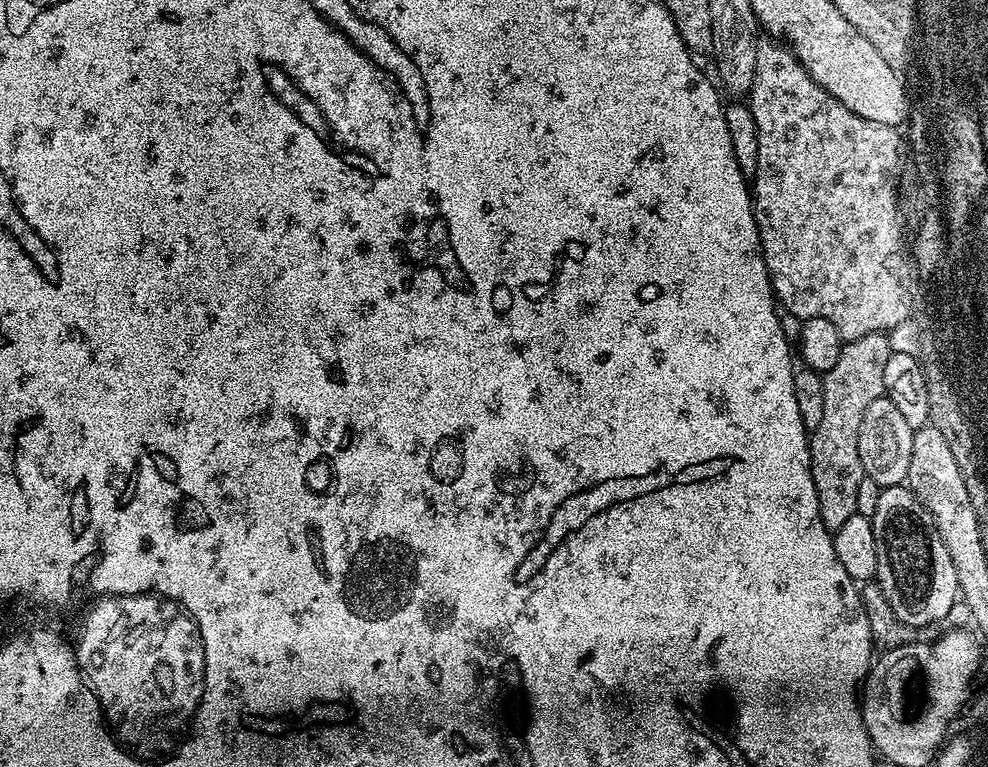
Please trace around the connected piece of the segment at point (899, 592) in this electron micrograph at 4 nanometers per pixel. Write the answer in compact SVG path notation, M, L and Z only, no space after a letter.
M895 484L881 491L878 507L870 519L874 530L874 546L878 546L878 570L874 580L879 584L882 594L886 594L890 610L894 610L894 614L906 622L906 626L917 630L923 630L927 624L944 622L954 600L960 595L958 572L954 570L954 558L950 558L950 550L946 550L931 516L924 511L907 486Z

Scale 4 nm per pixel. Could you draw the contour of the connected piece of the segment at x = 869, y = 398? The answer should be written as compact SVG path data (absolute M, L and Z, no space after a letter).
M885 333L866 334L866 338L847 341L840 351L838 362L823 373L822 422L818 422L811 433L808 445L814 490L818 494L818 510L822 514L822 522L833 534L856 515L858 485L865 475L862 458L858 458L858 429L862 427L866 406L878 402L878 398L884 395L886 362L892 354Z

